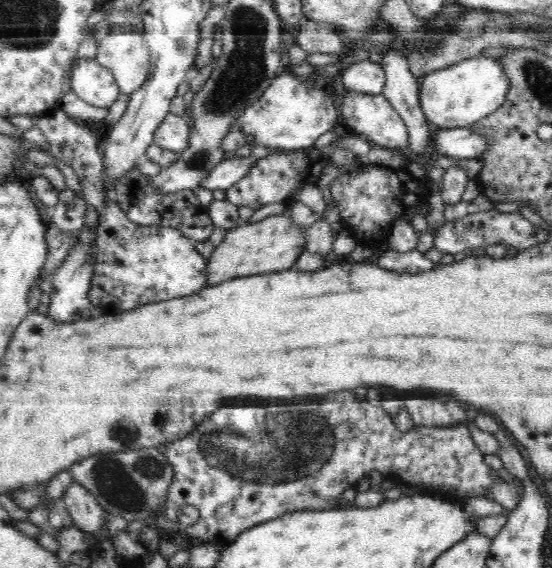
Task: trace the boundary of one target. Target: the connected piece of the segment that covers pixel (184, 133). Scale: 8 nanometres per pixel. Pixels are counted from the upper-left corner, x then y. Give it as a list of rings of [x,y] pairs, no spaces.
[[[168,113],[154,134],[154,143],[180,153],[188,148],[189,132],[185,116]]]

